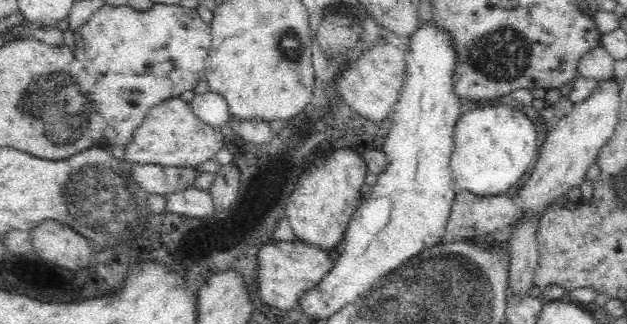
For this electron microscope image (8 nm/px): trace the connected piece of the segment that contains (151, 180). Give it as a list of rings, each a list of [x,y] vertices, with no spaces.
[[[128,164],[129,176],[135,183],[137,191],[142,189],[146,193],[158,195],[164,195],[167,193],[174,193],[175,191],[183,190],[184,188],[190,187],[195,177],[199,175],[199,171],[195,168],[175,168],[175,167],[164,167],[156,164]]]

